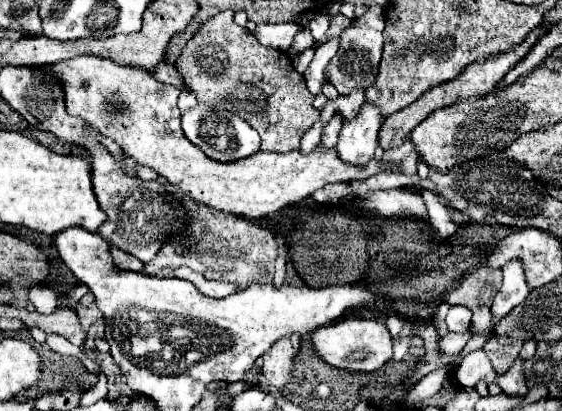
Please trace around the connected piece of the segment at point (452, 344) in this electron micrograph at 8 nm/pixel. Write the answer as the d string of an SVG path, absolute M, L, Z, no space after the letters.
M469 330L467 332L463 332L463 334L449 334L449 336L445 336L443 340L439 340L439 352L445 352L445 354L459 354L461 350L463 350L463 346L467 344L467 340L471 338L471 334L469 334Z

